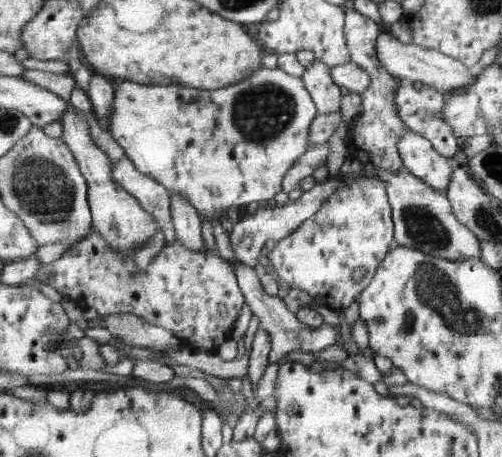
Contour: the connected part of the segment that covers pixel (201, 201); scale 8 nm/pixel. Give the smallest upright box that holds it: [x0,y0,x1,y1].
[107,67,318,224]

